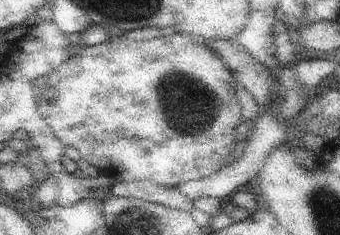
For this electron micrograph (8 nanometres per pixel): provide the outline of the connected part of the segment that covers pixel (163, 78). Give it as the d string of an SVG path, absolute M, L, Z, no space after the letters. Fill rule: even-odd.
M174 31L170 36L159 36L159 38L150 40L130 40L123 33L121 36L109 37L103 43L80 48L77 56L71 56L68 60L65 60L65 63L55 68L52 73L37 78L34 81L34 96L40 114L47 121L47 125L57 136L57 139L64 146L75 147L85 161L91 163L93 167L97 167L99 174L110 175L117 182L151 180L164 186L176 187L180 183L207 178L228 164L229 155L236 150L235 135L237 127L242 123L241 104L237 99L234 86L236 83L234 75L231 75L223 60L206 44L205 38ZM48 85L52 85L59 92L57 101L53 103L47 101L44 94Z

